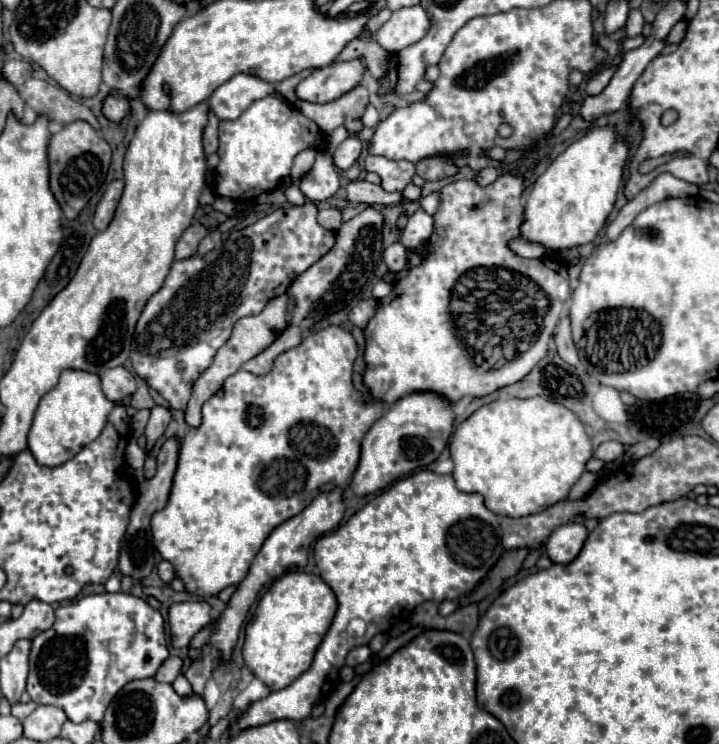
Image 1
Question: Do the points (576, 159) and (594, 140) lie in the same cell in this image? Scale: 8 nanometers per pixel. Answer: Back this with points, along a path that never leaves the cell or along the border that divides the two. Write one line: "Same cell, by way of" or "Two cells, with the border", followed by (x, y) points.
Same cell, by way of (589, 154)

